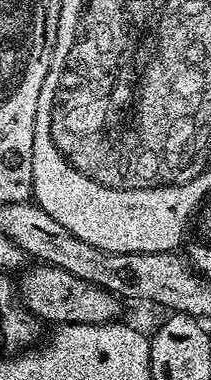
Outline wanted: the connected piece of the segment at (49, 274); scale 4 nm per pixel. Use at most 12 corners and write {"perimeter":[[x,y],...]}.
{"perimeter":[[41,262],[20,299],[39,321],[113,324],[119,297]]}

